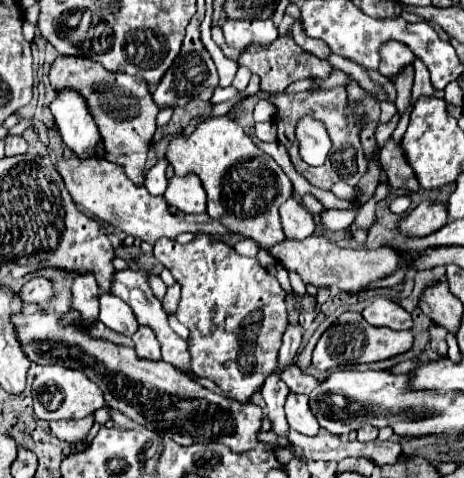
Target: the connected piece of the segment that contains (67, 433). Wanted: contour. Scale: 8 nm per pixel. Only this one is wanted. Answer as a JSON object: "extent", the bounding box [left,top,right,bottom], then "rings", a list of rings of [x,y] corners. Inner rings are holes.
{"extent":[50,413,94,443],"rings":[[[90,413],[90,417],[84,417],[84,419],[50,421],[50,431],[66,443],[80,443],[86,439],[92,425],[94,425],[94,413]]]}

